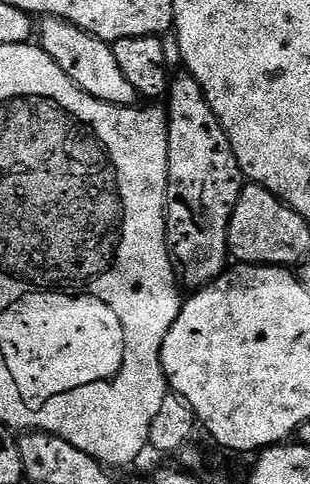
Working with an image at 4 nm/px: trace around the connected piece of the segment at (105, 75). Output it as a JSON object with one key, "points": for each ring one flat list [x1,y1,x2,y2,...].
{"points":[[42,16,39,21,39,48,71,78,83,91,87,91,95,99,112,105,136,106,139,101,139,94,135,87,123,75,119,63,115,60,112,44,108,41,101,41,98,37,92,37,87,31,75,27,67,19,62,17]]}

